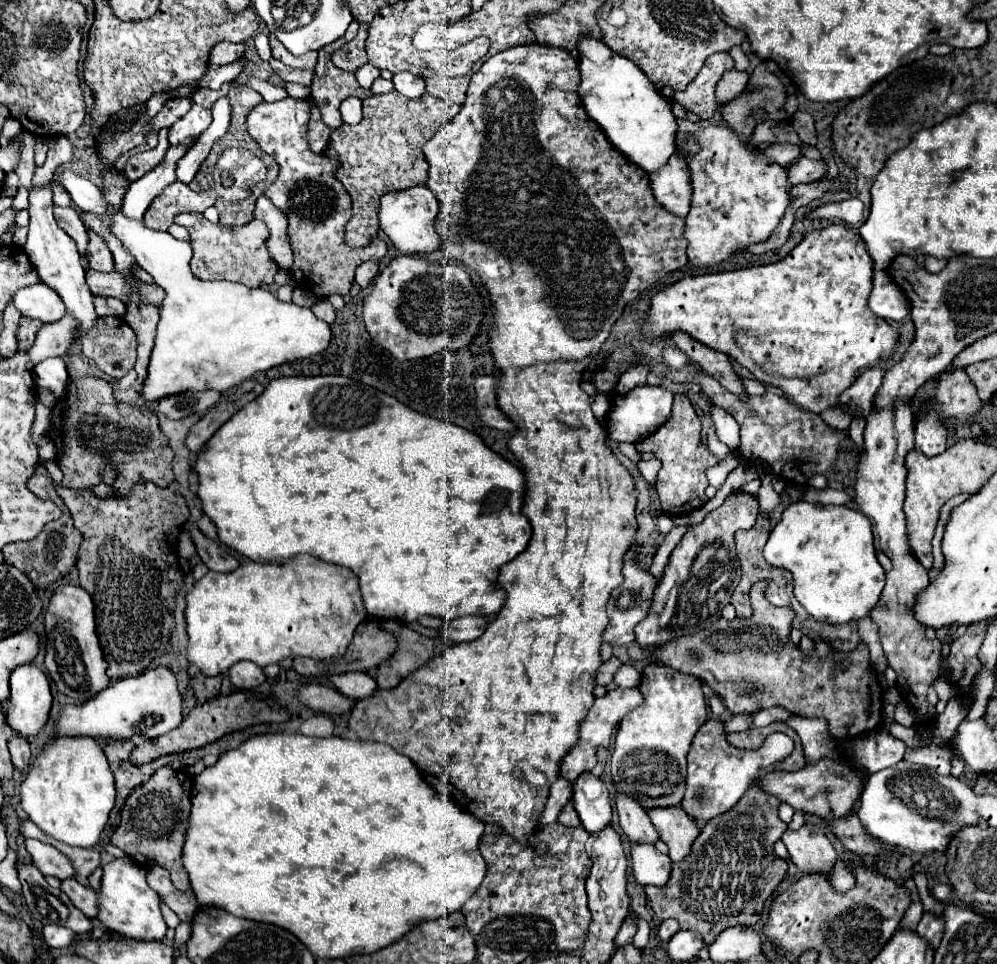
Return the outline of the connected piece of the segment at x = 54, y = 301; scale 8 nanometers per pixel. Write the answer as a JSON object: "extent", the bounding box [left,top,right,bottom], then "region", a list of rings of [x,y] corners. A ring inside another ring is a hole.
{"extent":[11,281,65,323],"region":[[[41,281],[31,287],[17,289],[11,295],[11,301],[13,301],[15,309],[21,311],[21,315],[41,319],[43,323],[59,321],[65,315],[65,307],[63,307],[63,301],[59,299],[59,295]]]}

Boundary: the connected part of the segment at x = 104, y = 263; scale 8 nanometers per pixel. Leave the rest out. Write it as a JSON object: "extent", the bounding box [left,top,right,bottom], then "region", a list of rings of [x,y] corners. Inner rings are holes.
{"extent":[89,231,115,273],"region":[[[89,231],[89,267],[95,271],[103,271],[103,273],[109,273],[115,269],[113,255],[107,243],[95,231]]]}

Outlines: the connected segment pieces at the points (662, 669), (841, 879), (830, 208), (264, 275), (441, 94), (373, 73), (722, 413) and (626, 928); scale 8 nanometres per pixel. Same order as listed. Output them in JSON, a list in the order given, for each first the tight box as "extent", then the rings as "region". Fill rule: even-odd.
[{"extent":[611,663,707,809],"region":[[[651,663],[643,669],[643,679],[639,689],[643,689],[645,693],[645,703],[639,705],[635,711],[631,711],[631,715],[627,715],[627,719],[623,719],[619,725],[611,755],[611,779],[615,787],[619,787],[625,795],[633,797],[643,809],[675,807],[681,805],[685,793],[687,753],[691,749],[695,733],[707,721],[707,699],[701,681],[695,675],[679,673],[659,663]]]},{"extent":[831,851,855,892],"region":[[[843,851],[839,853],[832,871],[831,881],[833,883],[833,887],[836,891],[845,892],[855,885],[855,877],[854,875],[847,871],[846,866],[844,865],[843,859],[849,852]]]},{"extent":[807,199,863,225],"region":[[[847,199],[847,201],[839,201],[839,203],[825,203],[821,207],[809,209],[807,211],[809,219],[841,219],[849,225],[855,225],[861,221],[863,217],[863,203],[859,199]]]},{"extent":[179,213,279,287],"region":[[[183,213],[179,215],[179,225],[187,227],[190,242],[193,243],[193,256],[190,267],[193,274],[201,280],[227,280],[243,283],[247,287],[263,287],[273,285],[273,277],[279,267],[267,255],[265,241],[269,237],[267,225],[259,219],[253,219],[241,227],[231,225],[213,225],[201,213]]]},{"extent":[425,77,469,105],"region":[[[431,77],[431,79],[425,79],[425,85],[427,85],[427,93],[431,93],[443,101],[463,105],[467,87],[469,87],[469,77],[463,77],[463,79]]]},{"extent":[355,65,380,89],"region":[[[363,65],[363,67],[359,67],[357,71],[355,71],[355,77],[357,77],[357,81],[365,87],[365,89],[371,89],[373,85],[373,81],[380,76],[380,70],[377,67],[373,67],[373,65]]]},{"extent":[711,407,739,451],"region":[[[711,407],[711,417],[713,417],[713,423],[715,423],[717,439],[721,443],[725,443],[731,451],[735,451],[739,447],[739,425],[733,419],[733,415],[729,415],[725,409]]]},{"extent":[615,919,637,947],"region":[[[625,919],[623,925],[621,925],[621,929],[619,929],[619,933],[617,933],[617,937],[615,937],[615,945],[619,947],[619,945],[627,945],[627,943],[631,943],[635,931],[637,931],[635,923],[633,923],[631,919]]]}]

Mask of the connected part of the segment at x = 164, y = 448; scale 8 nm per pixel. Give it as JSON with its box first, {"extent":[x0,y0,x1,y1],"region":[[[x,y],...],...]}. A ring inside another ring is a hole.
{"extent":[49,377,173,495],"region":[[[81,377],[71,381],[69,391],[53,407],[49,437],[57,445],[57,463],[63,471],[63,487],[93,487],[101,483],[101,467],[115,463],[119,477],[113,483],[115,493],[127,495],[135,483],[153,481],[169,487],[173,475],[173,449],[163,435],[157,415],[143,405],[125,405],[113,397],[111,385],[97,377]]]}

